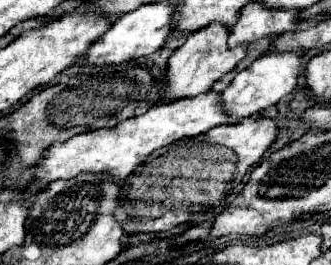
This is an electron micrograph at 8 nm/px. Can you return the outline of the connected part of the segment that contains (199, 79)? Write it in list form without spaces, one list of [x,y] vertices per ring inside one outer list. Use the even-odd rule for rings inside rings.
[[[213,23],[211,27],[203,27],[191,33],[171,57],[167,67],[167,85],[165,85],[165,99],[179,99],[179,97],[195,97],[211,89],[215,81],[219,81],[225,73],[235,69],[235,65],[247,55],[247,45],[239,45],[235,49],[227,47],[227,31],[229,27],[219,27]]]

